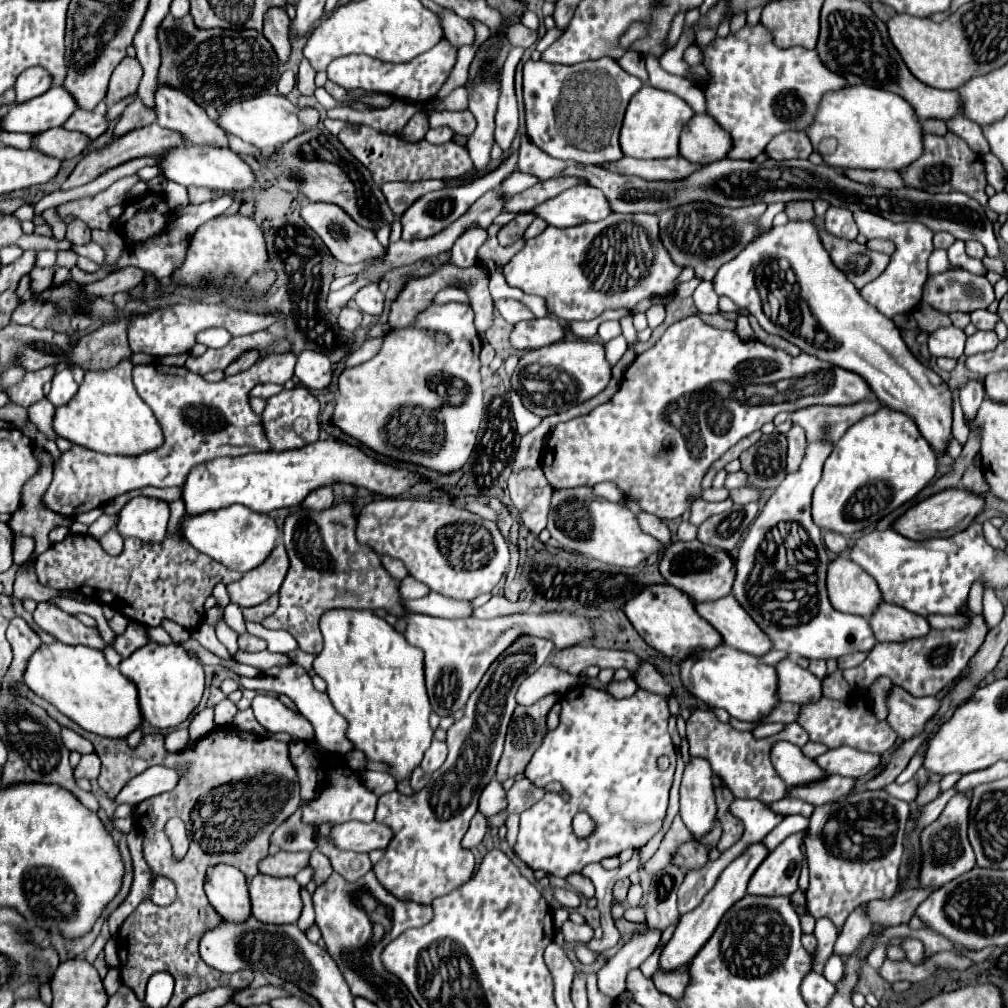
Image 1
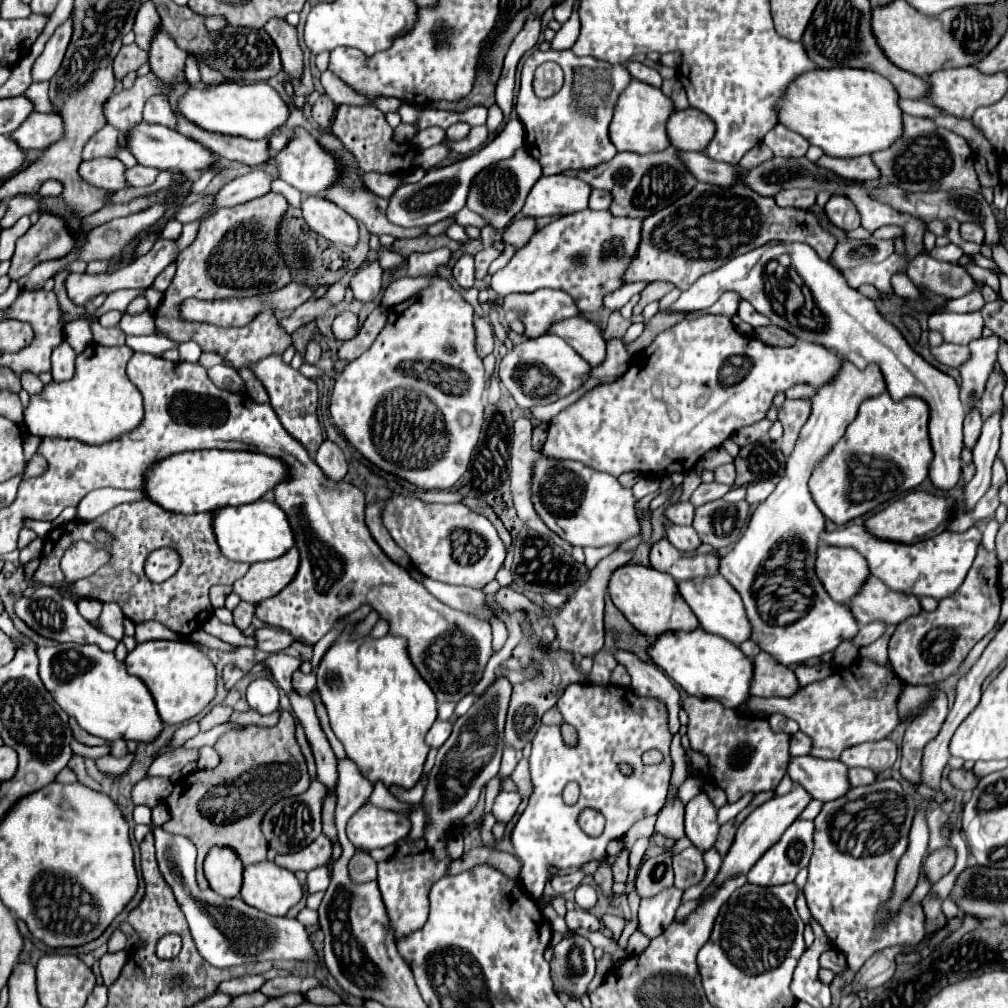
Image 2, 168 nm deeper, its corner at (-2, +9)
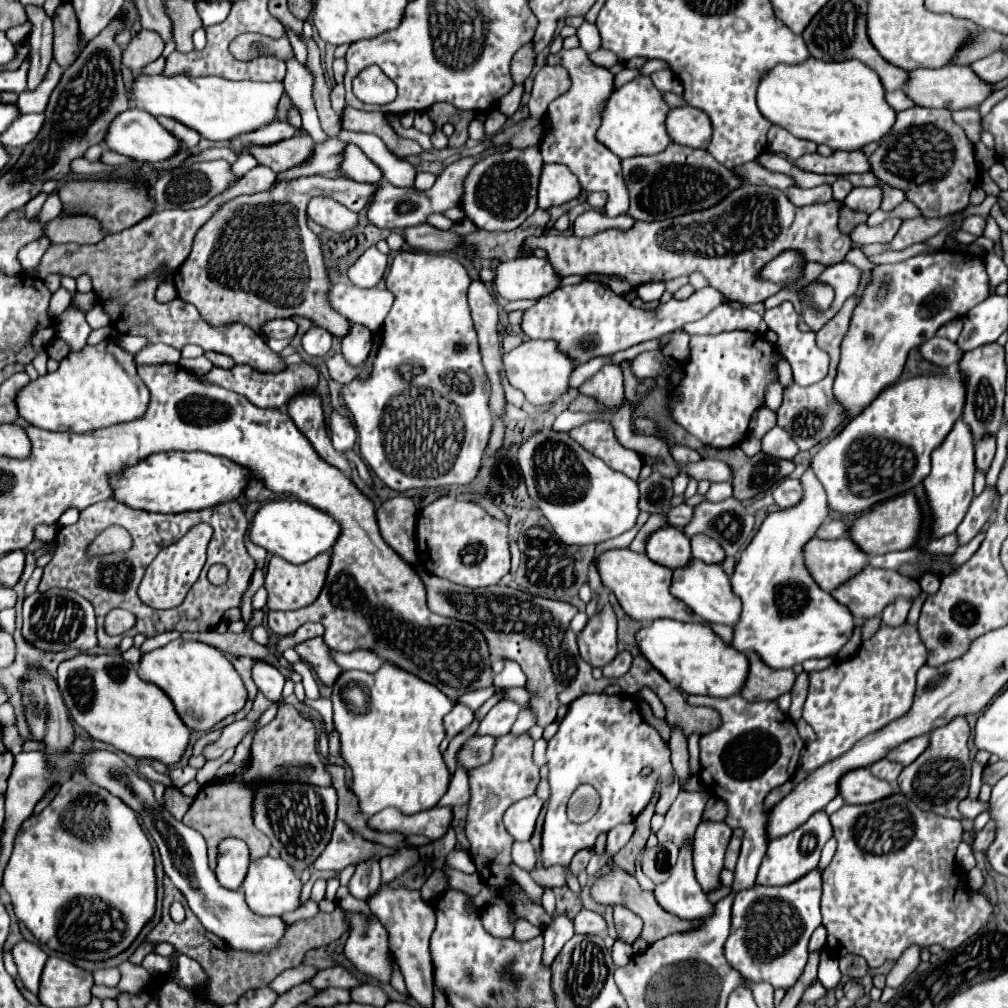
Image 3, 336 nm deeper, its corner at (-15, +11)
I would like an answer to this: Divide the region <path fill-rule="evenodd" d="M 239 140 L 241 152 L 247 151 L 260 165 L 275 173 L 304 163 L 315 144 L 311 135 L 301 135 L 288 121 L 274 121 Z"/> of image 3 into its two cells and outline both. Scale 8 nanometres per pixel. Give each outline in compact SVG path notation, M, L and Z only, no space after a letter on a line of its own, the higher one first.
M274 121L271 125L257 129L249 136L239 137L241 152L245 152L246 147L249 145L271 145L277 141L289 139L296 134L299 134L299 130L292 127L288 121Z
M299 133L271 145L249 145L246 151L255 157L255 161L260 165L279 173L304 163L312 155L314 144L315 141L311 135Z

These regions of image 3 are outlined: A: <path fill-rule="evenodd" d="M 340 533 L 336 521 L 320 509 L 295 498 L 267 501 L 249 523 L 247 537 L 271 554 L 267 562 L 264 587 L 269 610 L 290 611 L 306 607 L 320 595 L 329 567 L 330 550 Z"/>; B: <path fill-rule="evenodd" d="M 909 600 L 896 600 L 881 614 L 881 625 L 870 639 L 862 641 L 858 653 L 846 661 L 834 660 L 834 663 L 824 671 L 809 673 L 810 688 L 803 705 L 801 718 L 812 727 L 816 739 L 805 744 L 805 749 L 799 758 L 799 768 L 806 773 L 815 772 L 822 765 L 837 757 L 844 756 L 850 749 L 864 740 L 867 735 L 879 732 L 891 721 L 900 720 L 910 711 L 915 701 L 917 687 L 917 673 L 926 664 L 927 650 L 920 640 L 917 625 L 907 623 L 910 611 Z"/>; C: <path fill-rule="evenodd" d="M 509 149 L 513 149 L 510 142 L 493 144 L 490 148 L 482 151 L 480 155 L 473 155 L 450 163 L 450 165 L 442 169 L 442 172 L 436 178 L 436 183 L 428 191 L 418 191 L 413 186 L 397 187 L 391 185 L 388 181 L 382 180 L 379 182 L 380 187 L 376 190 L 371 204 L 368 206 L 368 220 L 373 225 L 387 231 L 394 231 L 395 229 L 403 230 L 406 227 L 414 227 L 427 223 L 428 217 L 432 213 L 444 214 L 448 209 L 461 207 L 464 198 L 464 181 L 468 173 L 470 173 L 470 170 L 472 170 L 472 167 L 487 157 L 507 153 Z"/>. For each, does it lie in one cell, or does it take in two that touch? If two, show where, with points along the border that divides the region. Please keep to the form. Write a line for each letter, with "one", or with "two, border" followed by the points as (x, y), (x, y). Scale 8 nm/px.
A: two, border (328, 552), (319, 552), (309, 560), (297, 564), (281, 556), (272, 556)
B: two, border (906, 622), (898, 626), (881, 624)
C: one

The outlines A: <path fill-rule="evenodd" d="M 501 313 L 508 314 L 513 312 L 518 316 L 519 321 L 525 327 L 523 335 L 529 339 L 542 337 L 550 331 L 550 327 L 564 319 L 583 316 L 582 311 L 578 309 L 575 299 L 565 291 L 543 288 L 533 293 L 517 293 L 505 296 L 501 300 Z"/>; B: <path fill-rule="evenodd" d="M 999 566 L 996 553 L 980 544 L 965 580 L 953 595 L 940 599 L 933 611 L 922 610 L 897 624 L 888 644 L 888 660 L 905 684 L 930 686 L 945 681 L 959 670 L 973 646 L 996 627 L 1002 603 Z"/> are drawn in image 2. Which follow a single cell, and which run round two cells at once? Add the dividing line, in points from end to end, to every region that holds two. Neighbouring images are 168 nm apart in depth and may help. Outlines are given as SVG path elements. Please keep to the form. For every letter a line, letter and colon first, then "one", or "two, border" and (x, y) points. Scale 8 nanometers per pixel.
A: one
B: one

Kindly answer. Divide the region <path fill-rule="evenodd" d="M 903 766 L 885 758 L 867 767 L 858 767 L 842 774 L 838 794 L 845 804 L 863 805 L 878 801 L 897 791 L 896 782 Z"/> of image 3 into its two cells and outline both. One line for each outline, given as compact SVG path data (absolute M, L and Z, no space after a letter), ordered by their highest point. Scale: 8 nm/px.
M883 758L880 759L880 761L875 761L875 763L869 765L869 769L870 772L872 772L873 777L896 785L898 776L903 770L903 766Z
M869 766L843 773L838 781L838 794L845 804L863 805L888 797L888 794L895 791L896 785L873 777Z

